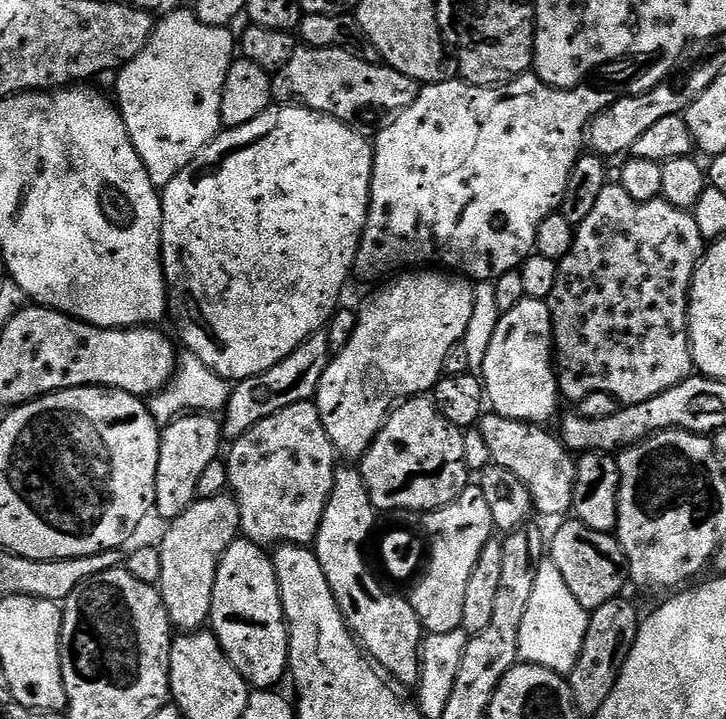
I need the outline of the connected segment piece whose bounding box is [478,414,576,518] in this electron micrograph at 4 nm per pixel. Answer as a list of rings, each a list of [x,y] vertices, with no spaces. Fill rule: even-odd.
[[[495,414],[481,416],[478,427],[490,450],[492,463],[510,470],[510,474],[514,474],[514,478],[518,478],[518,482],[526,486],[526,490],[532,495],[532,507],[537,513],[560,516],[559,518],[567,517],[571,513],[576,460],[573,453],[553,433],[552,437],[547,432],[547,427]]]

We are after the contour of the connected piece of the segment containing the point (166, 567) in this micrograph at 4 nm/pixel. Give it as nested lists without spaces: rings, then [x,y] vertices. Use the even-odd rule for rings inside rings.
[[[231,495],[197,499],[177,520],[167,525],[168,533],[158,544],[162,554],[162,578],[158,591],[168,611],[173,629],[191,634],[203,629],[212,614],[212,600],[216,597],[214,582],[220,560],[226,550],[241,535],[240,511]]]

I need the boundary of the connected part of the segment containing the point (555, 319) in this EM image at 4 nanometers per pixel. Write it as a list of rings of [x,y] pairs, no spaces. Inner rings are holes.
[[[609,182],[605,184],[602,194],[598,194],[598,202],[594,210],[590,210],[580,225],[576,228],[576,237],[572,243],[570,254],[559,261],[558,282],[554,286],[554,294],[550,294],[547,306],[552,315],[552,343],[554,345],[554,367],[558,373],[558,383],[561,393],[568,396],[572,402],[579,402],[586,398],[586,394],[605,392],[610,394],[621,405],[627,406],[646,402],[693,375],[692,344],[688,340],[688,295],[692,289],[692,279],[696,273],[696,267],[700,265],[700,259],[706,251],[706,241],[702,238],[702,230],[698,230],[698,222],[691,211],[675,208],[666,199],[651,200],[650,202],[634,202],[630,194],[620,187],[619,183]]]

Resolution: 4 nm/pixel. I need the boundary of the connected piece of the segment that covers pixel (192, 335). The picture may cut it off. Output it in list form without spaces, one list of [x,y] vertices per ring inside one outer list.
[[[270,106],[262,114],[258,114],[258,118],[254,118],[254,122],[246,122],[246,126],[238,126],[237,128],[224,128],[216,137],[204,147],[198,155],[190,162],[190,166],[186,166],[176,177],[173,178],[167,186],[162,190],[160,197],[160,205],[162,206],[162,259],[164,261],[164,280],[168,284],[168,312],[170,320],[176,323],[176,332],[180,335],[179,343],[183,345],[187,351],[193,352],[198,358],[202,358],[202,362],[206,362],[206,366],[210,366],[210,370],[214,370],[226,381],[239,382],[246,378],[254,378],[258,374],[262,374],[266,370],[270,370],[270,366],[274,366],[278,362],[282,362],[292,353],[299,344],[304,343],[309,336],[315,332],[321,331],[327,325],[328,321],[338,311],[338,305],[341,303],[340,295],[344,292],[344,287],[348,284],[348,276],[353,275],[356,266],[356,255],[358,254],[358,246],[360,239],[364,233],[366,226],[366,218],[368,217],[368,203],[370,202],[370,186],[372,185],[372,144],[363,136],[363,131],[357,130],[353,125],[343,124],[338,118],[327,116],[321,112],[312,112],[309,108],[297,108],[295,106]]]

